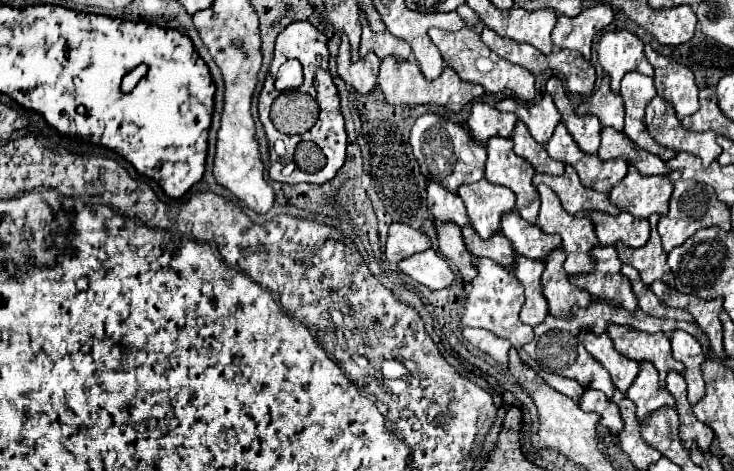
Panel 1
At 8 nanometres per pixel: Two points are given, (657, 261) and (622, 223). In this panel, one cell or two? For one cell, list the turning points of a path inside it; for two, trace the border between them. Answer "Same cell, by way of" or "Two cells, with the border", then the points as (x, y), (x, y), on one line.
Two cells, with the border (614, 245), (616, 243), (623, 243), (629, 248), (645, 246), (650, 236), (650, 224), (647, 219)

